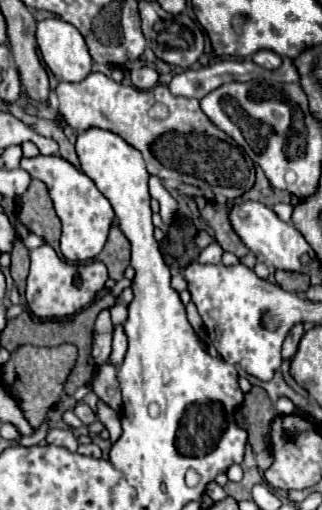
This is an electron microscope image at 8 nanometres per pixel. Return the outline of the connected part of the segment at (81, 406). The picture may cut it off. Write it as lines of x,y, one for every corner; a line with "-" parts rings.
77,402
75,404
75,408
73,408
73,412
79,416
79,420
83,422
83,424
91,424
91,422
95,422
97,418
95,418
95,414
91,412
91,408
85,404
85,402

